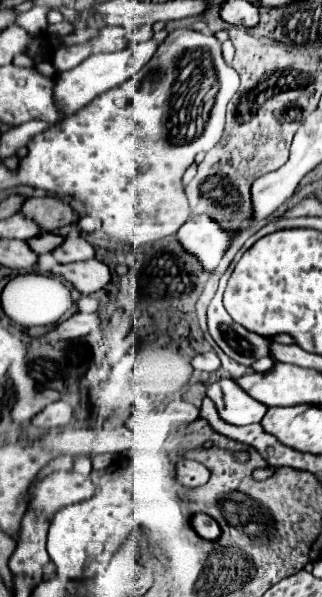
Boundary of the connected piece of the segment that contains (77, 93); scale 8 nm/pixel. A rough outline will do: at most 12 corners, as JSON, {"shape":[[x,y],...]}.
{"shape":[[154,40],[94,54],[56,76],[66,116],[134,76]]}

